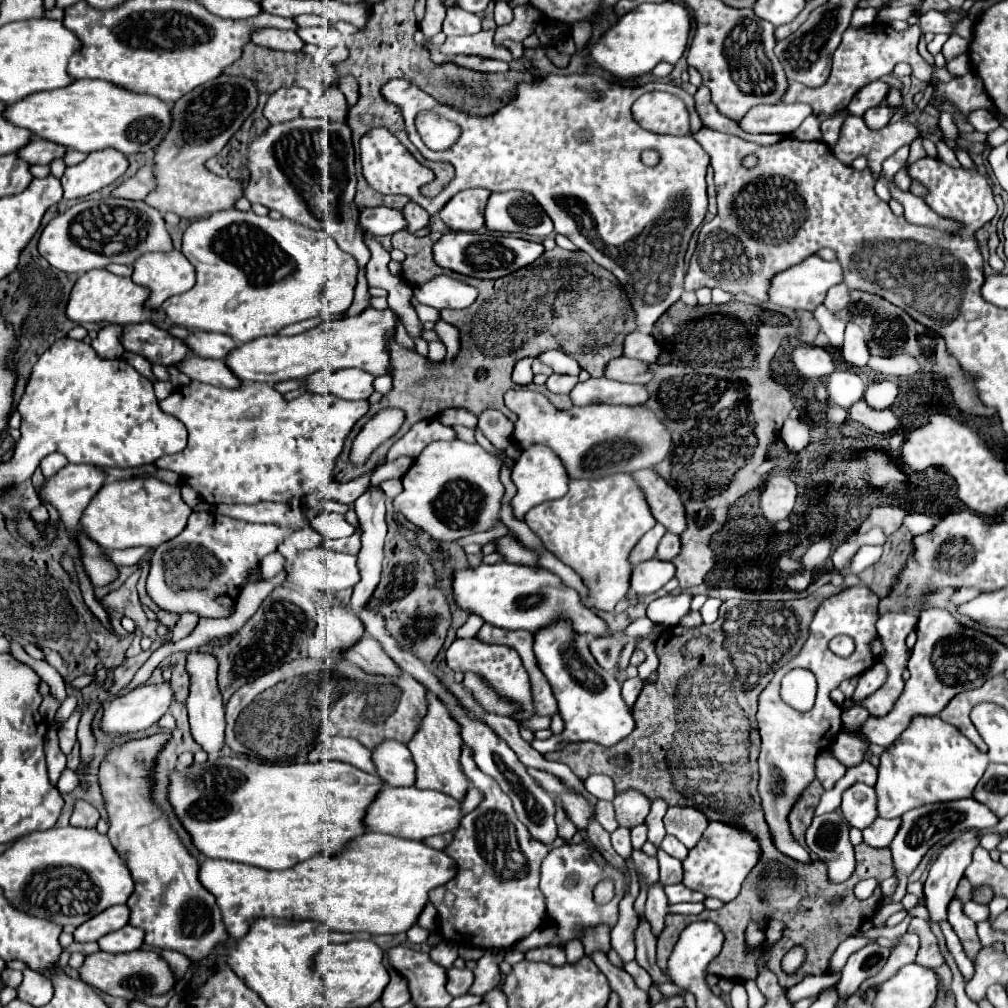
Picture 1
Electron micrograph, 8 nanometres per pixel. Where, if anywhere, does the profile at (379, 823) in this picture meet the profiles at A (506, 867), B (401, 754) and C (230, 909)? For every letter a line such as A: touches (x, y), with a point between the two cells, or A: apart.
A: touches (458, 824)
B: touches (399, 786)
C: touches (394, 835)

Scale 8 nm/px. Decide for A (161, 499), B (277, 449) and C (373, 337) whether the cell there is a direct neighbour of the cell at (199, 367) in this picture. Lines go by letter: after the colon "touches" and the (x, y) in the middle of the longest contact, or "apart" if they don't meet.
A: apart
B: touches (215, 384)
C: touches (231, 371)

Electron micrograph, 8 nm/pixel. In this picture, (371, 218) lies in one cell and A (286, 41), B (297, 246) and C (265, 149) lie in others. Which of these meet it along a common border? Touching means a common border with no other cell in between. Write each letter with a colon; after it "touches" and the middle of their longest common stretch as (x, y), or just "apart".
A: apart
B: apart
C: touches (359, 224)

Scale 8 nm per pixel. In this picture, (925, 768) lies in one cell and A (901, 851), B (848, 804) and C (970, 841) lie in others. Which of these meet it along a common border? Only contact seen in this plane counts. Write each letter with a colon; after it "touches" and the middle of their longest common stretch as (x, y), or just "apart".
A: touches (935, 802)
B: touches (876, 801)
C: apart

